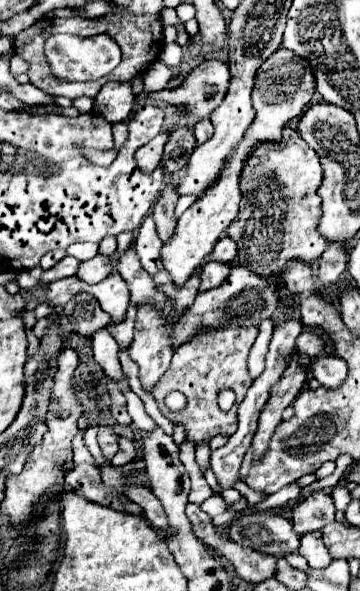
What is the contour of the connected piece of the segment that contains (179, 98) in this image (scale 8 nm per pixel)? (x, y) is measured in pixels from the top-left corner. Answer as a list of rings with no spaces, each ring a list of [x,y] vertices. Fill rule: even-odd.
[[[207,59],[197,65],[179,87],[151,91],[149,99],[159,105],[173,105],[197,119],[209,117],[223,101],[229,87],[229,67],[223,61]]]

